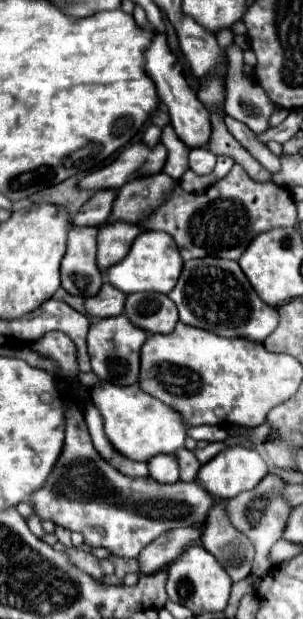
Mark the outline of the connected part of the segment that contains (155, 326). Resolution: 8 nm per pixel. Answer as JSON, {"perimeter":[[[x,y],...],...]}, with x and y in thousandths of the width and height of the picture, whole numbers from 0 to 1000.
{"perimeter":[[[521,472],[429,475],[416,485],[416,511],[495,540],[554,540],[587,520],[581,491]]]}

